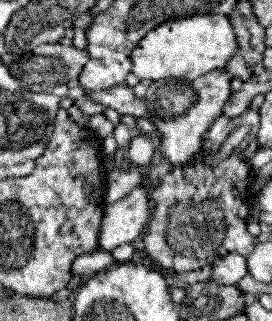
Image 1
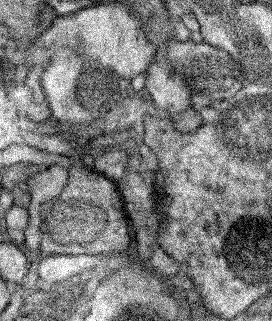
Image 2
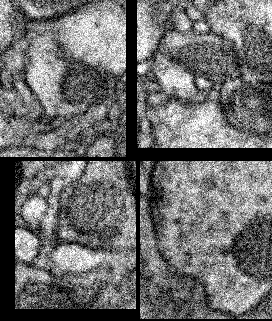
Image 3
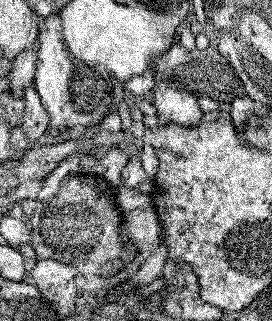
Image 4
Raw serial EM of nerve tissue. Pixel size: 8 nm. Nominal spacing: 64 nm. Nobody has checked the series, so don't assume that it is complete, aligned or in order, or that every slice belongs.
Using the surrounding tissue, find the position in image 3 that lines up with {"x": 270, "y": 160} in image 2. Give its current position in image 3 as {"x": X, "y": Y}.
{"x": 269, "y": 142}

